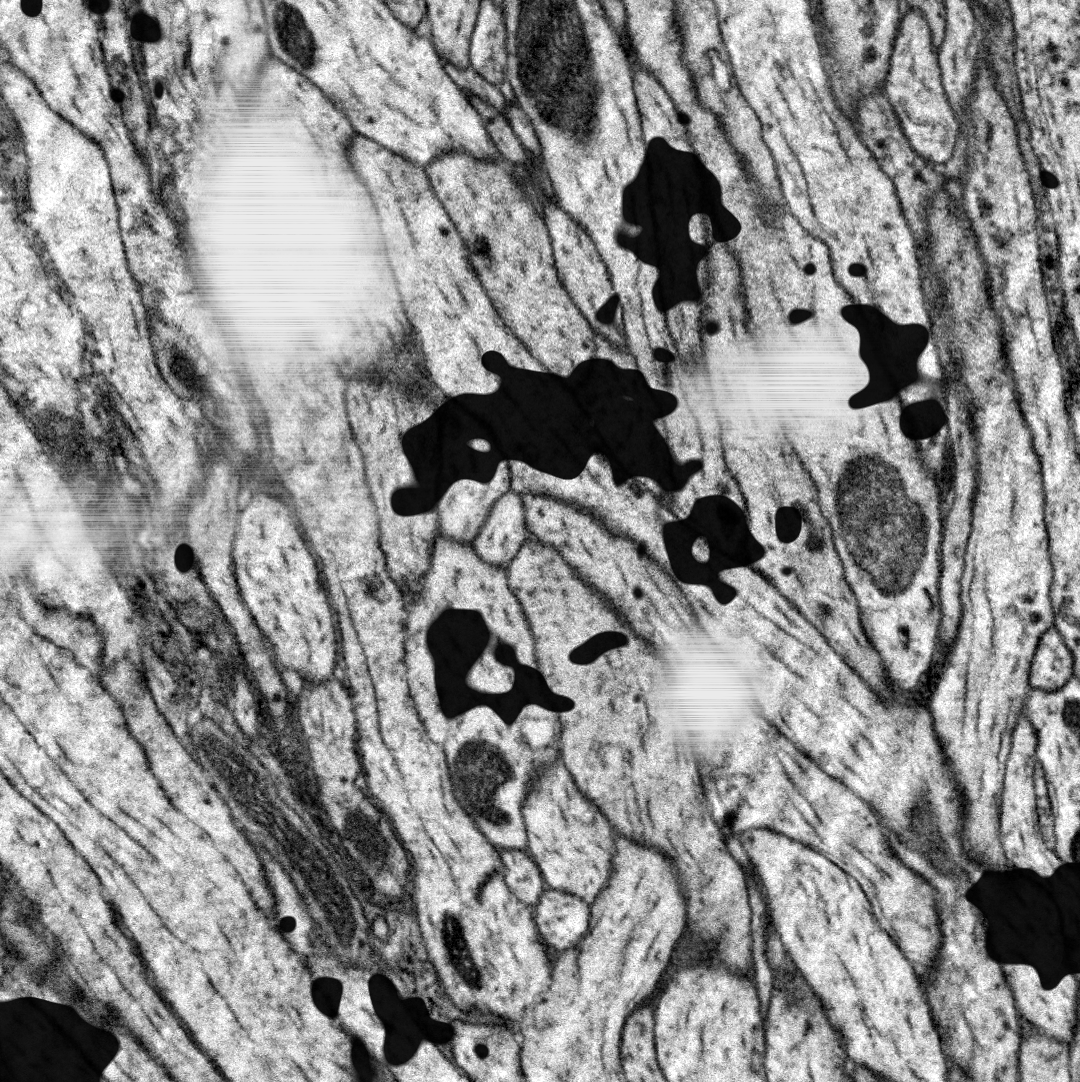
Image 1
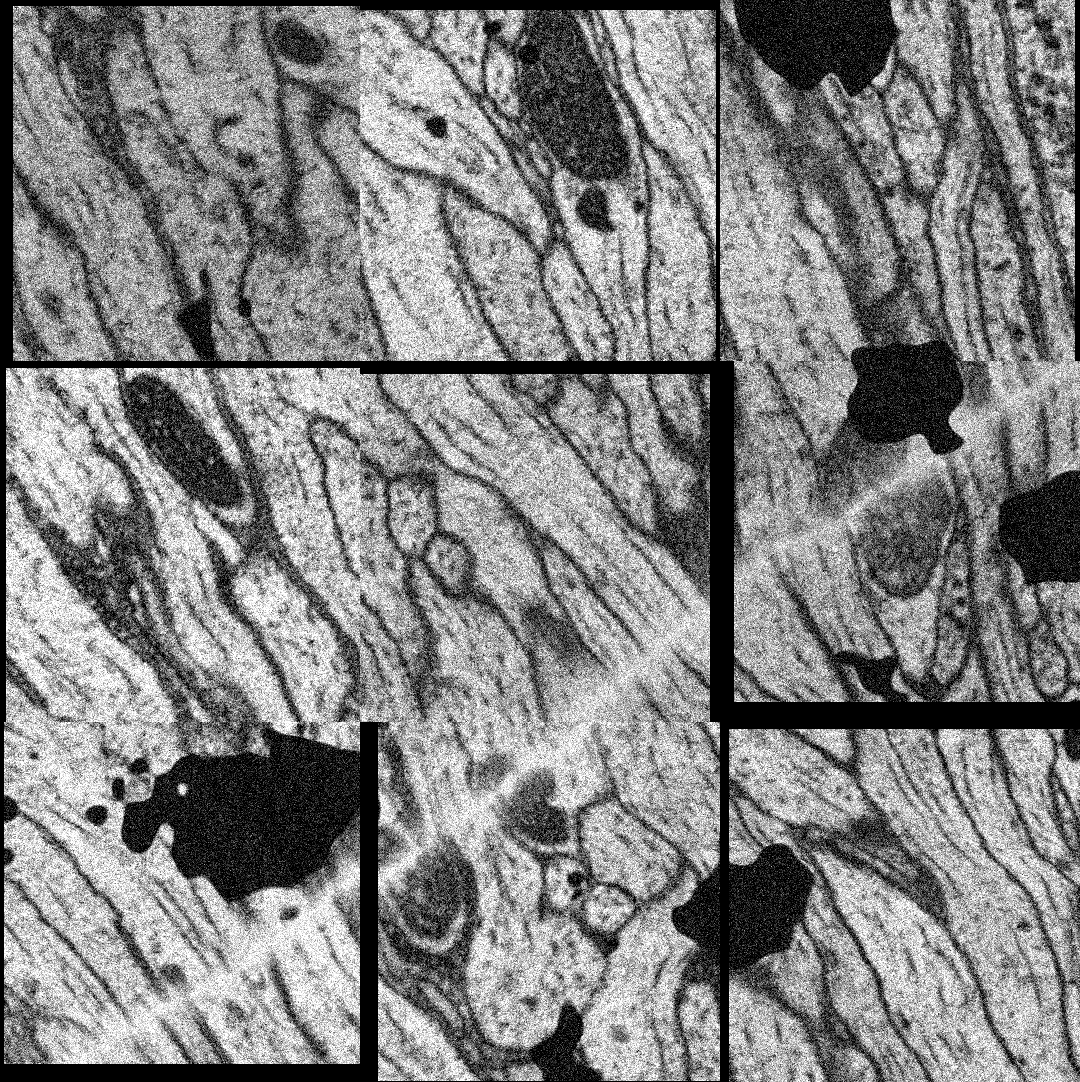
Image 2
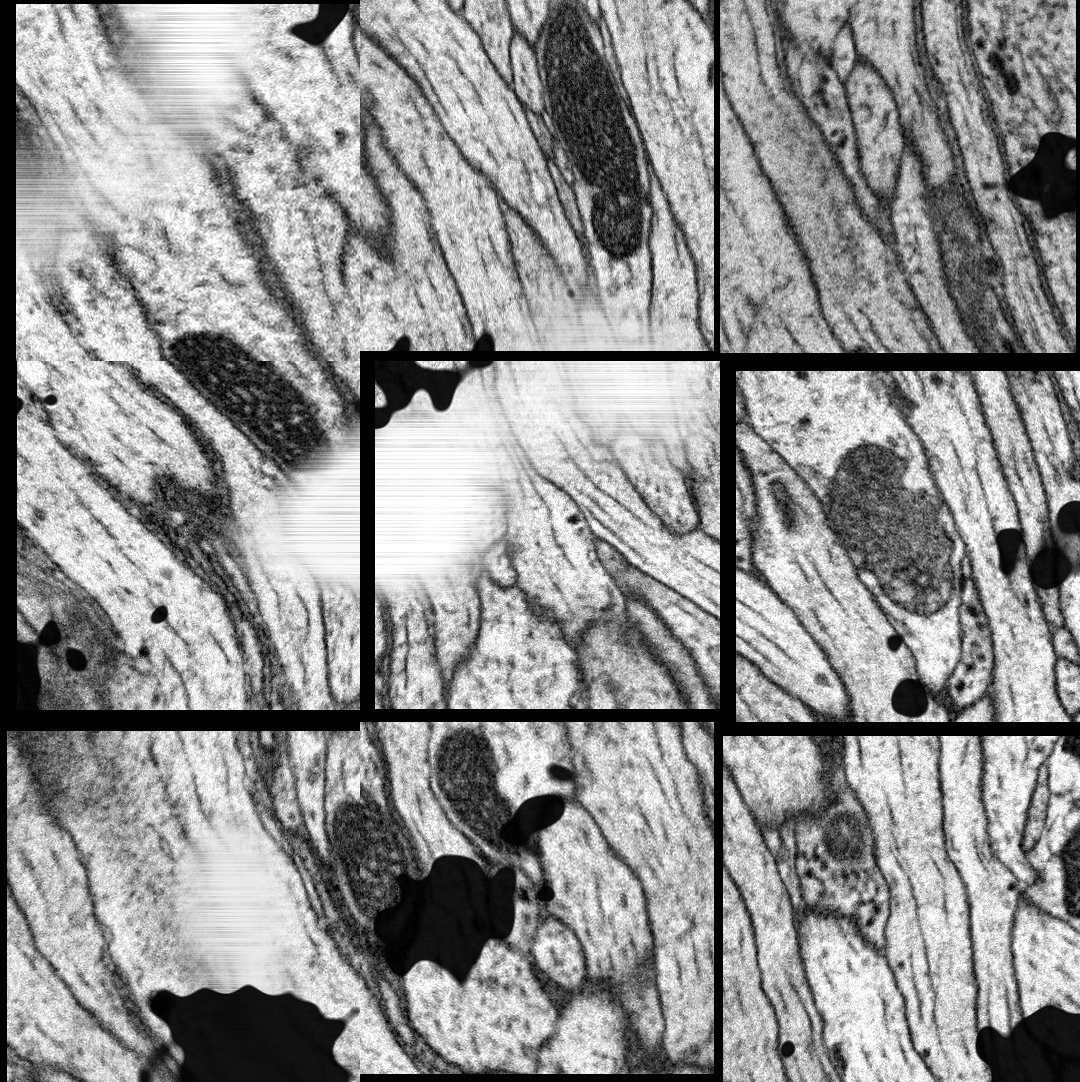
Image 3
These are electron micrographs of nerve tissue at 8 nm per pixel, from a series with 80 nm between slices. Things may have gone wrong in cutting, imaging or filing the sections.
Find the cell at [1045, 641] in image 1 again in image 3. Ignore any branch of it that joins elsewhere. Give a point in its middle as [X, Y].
[1071, 681]

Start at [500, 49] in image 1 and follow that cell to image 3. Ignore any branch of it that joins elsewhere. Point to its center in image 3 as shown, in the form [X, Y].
[526, 85]

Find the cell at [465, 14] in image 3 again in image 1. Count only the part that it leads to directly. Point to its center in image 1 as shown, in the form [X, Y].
[452, 2]

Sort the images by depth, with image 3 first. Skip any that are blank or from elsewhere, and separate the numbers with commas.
3, 2, 1

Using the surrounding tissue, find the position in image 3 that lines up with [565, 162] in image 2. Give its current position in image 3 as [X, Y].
[579, 162]

